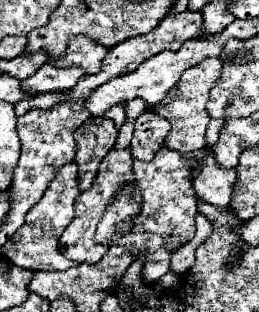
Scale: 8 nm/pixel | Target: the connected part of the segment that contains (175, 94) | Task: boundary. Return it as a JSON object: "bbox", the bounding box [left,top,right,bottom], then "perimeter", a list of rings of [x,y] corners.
{"bbox":[151,57,221,151],"perimeter":[[[219,57],[203,59],[199,65],[193,65],[187,71],[183,71],[179,83],[175,83],[167,91],[163,101],[159,101],[157,105],[151,107],[151,111],[155,111],[157,115],[165,117],[171,123],[173,135],[167,135],[165,147],[171,147],[177,151],[195,151],[195,149],[205,147],[205,129],[211,121],[205,105],[209,101],[209,91],[213,89],[215,81],[219,79],[219,73],[221,73],[221,59]]]}

